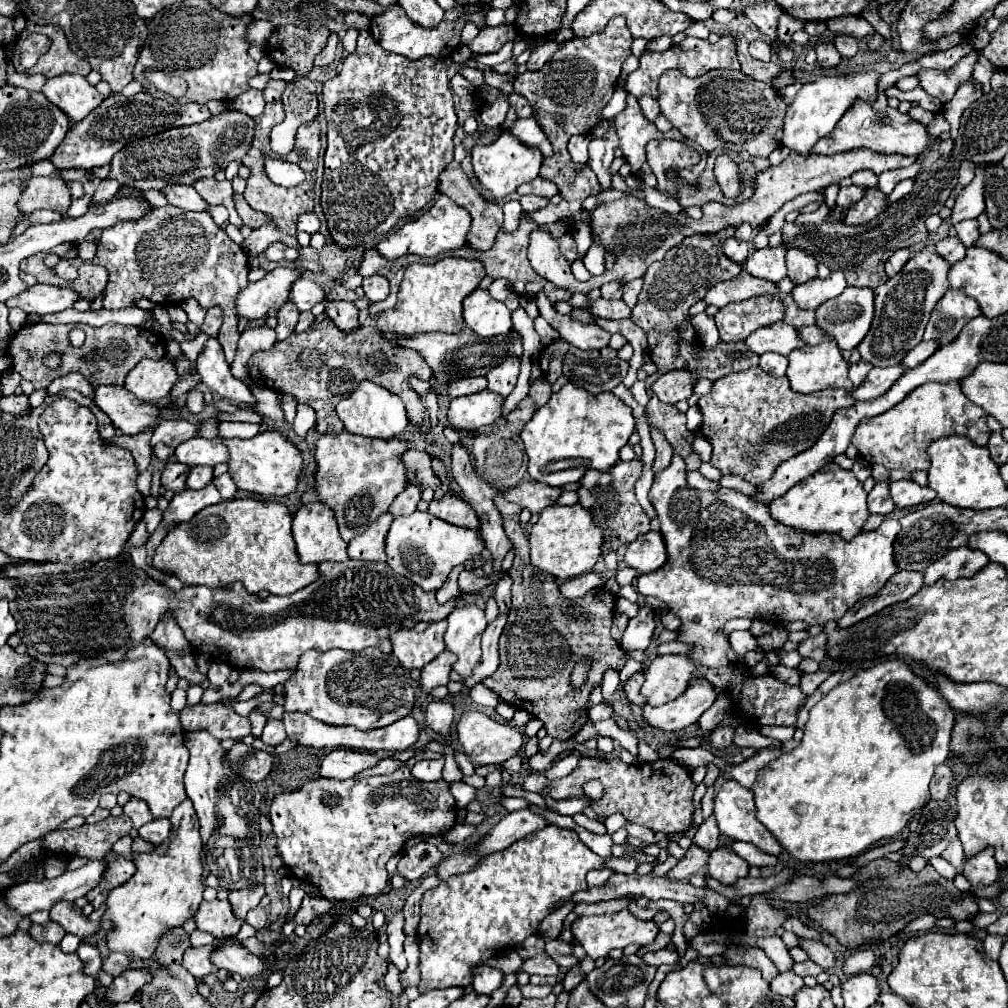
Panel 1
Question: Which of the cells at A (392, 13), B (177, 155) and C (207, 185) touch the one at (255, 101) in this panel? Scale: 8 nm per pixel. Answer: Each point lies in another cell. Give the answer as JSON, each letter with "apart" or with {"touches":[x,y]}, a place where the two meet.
{"A":"apart","B":{"touches":[240,112]},"C":"apart"}

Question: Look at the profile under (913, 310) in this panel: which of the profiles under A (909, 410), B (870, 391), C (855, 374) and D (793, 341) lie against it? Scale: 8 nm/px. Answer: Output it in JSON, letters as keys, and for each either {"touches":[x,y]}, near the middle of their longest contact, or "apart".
{"A":"apart","B":{"touches":[886,366]},"C":{"touches":[867,362]},"D":"apart"}

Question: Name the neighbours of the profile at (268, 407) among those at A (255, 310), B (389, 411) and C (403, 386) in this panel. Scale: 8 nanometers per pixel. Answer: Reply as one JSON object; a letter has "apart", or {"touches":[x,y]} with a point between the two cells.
{"A":"apart","B":"apart","C":{"touches":[267,387]}}

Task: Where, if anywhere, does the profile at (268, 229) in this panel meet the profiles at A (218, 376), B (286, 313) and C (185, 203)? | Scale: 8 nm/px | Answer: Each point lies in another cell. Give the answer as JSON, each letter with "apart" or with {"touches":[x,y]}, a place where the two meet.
{"A":"apart","B":"apart","C":"apart"}

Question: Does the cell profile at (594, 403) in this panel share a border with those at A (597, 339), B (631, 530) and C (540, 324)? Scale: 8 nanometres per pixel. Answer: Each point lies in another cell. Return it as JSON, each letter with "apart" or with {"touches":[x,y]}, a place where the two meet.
{"A":"apart","B":{"touches":[598,471]},"C":"apart"}

